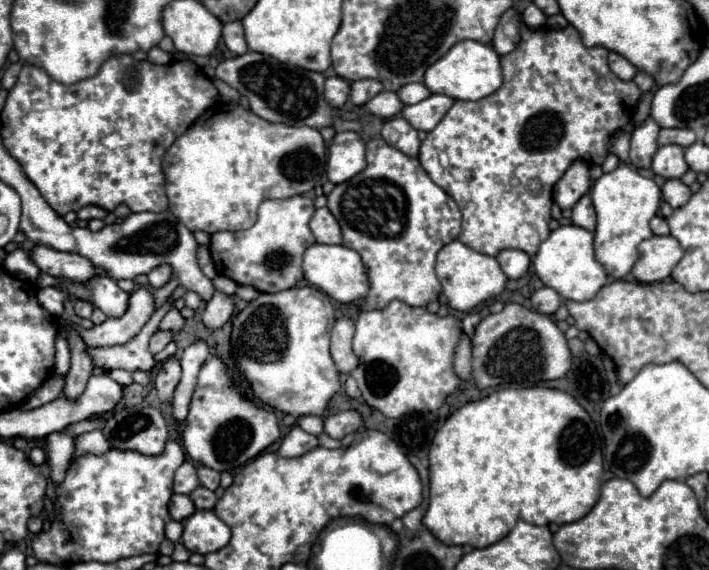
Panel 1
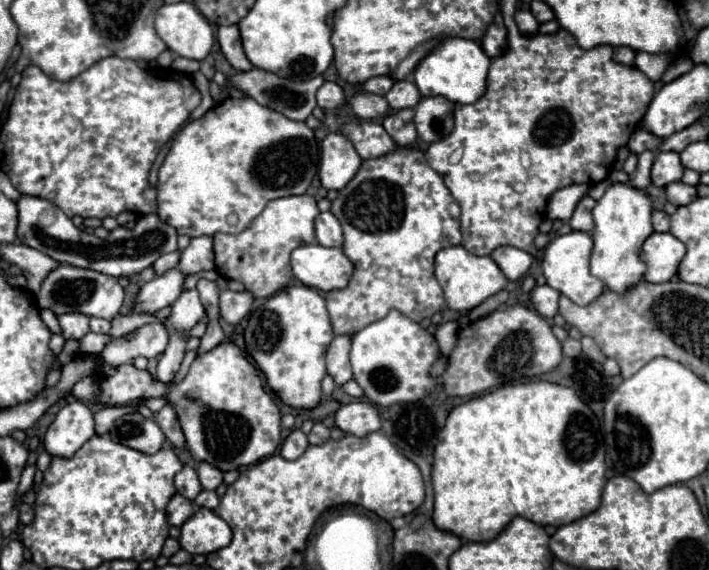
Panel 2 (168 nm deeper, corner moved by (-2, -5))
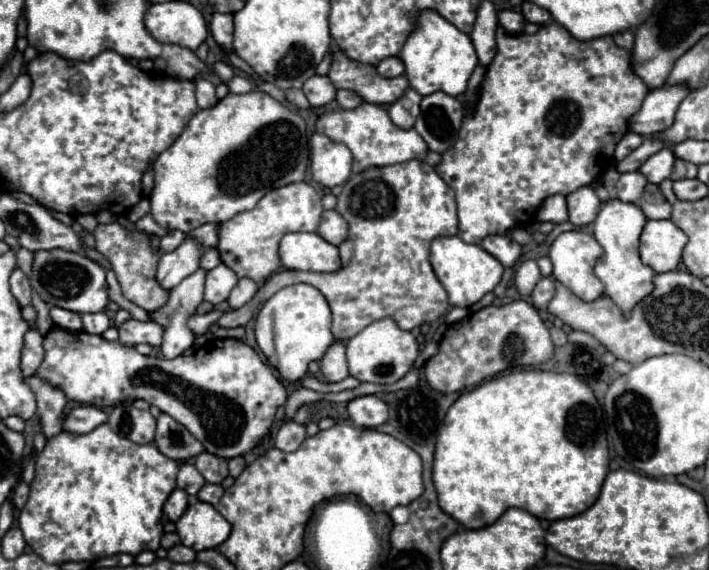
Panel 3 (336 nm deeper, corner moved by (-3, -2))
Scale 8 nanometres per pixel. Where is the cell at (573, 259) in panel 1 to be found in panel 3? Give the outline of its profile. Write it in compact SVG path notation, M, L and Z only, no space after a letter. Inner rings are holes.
M564 232L550 246L550 260L554 264L554 278L560 280L566 288L570 288L580 300L592 302L602 296L604 284L594 276L594 266L602 258L604 250L596 242L594 236L586 232Z

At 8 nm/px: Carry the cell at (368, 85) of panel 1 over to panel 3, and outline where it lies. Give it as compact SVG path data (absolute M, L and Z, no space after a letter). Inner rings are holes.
M390 56L390 58L384 58L384 60L376 66L376 70L378 70L380 76L384 76L384 78L394 78L394 76L404 74L404 64L402 64L400 58Z

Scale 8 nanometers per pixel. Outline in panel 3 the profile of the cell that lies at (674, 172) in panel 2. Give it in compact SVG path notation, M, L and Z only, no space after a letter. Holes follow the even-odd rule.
M662 148L660 152L652 154L652 156L638 168L638 172L644 174L648 182L652 182L652 184L660 184L662 180L670 178L674 160L676 160L676 158L674 158L672 150L670 150L670 148Z

